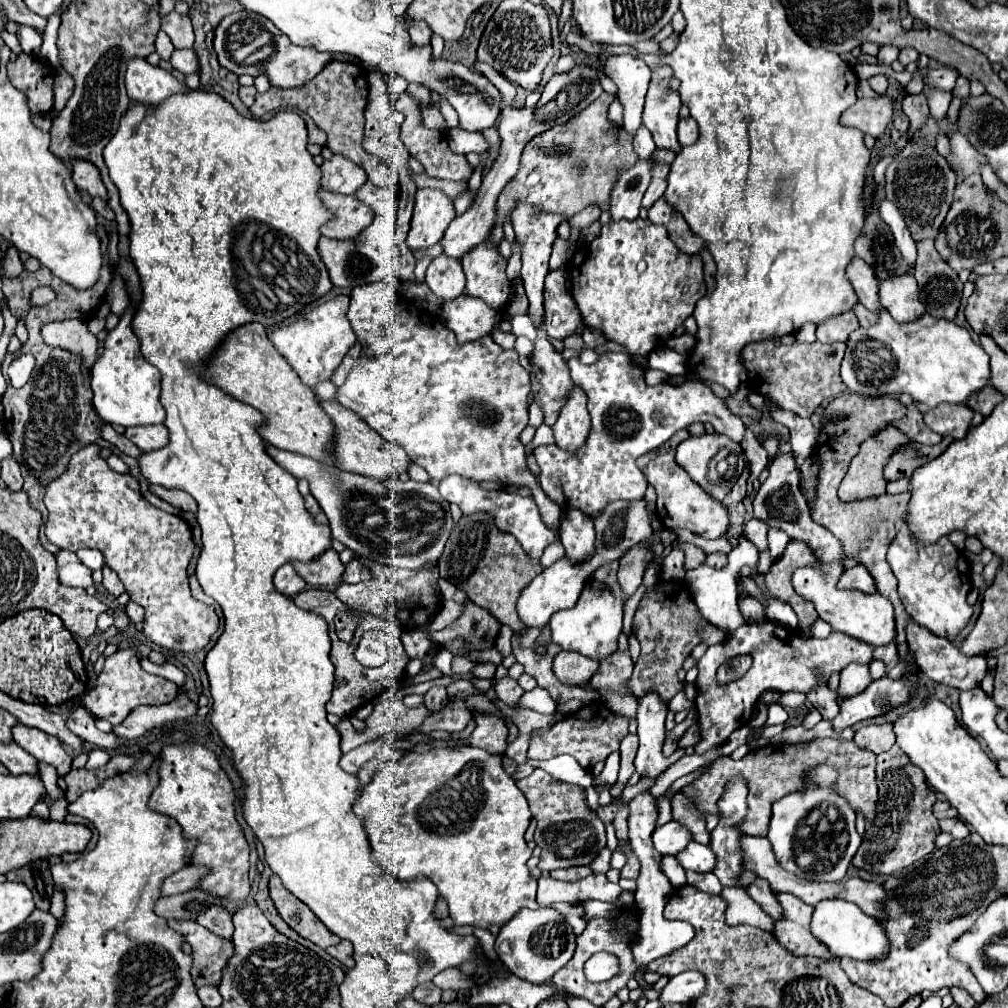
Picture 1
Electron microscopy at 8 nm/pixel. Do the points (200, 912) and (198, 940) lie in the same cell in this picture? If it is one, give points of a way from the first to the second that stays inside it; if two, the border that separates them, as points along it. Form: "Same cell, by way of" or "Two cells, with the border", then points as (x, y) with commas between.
Two cells, with the border (167, 920), (192, 920), (202, 925), (202, 927), (206, 927), (212, 933), (219, 935), (222, 939), (226, 941), (232, 940)

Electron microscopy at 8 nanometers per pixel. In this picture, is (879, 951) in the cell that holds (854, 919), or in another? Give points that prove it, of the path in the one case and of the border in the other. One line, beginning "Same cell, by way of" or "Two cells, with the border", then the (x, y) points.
Same cell, by way of (857, 942)

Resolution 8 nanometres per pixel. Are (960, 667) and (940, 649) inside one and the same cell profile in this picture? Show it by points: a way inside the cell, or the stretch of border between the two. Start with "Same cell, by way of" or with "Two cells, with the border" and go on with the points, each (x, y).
Same cell, by way of (953, 655)

